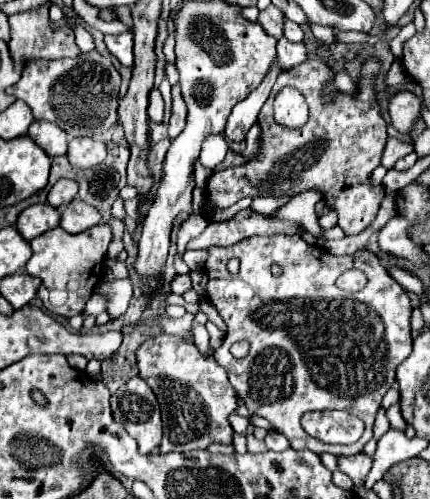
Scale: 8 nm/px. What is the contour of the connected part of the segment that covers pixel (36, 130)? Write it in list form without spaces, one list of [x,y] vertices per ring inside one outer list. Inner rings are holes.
[[[33,122],[27,130],[27,134],[53,158],[53,156],[61,156],[67,152],[67,140],[65,140],[65,130],[61,130],[59,126],[51,124],[51,122]]]

